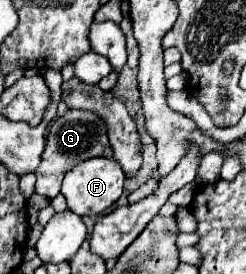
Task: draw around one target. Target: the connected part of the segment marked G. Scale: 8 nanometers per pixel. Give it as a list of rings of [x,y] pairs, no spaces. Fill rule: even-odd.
[[[69,109],[63,117],[55,119],[53,125],[49,127],[43,161],[41,161],[39,169],[35,171],[35,175],[37,175],[37,185],[35,185],[37,195],[43,195],[43,197],[47,197],[47,199],[53,199],[55,195],[59,195],[63,175],[65,175],[71,167],[75,167],[77,163],[81,163],[81,161],[85,161],[85,159],[91,159],[91,157],[113,157],[111,145],[109,145],[109,141],[107,141],[105,125],[103,125],[103,121],[101,121],[95,113],[91,113],[91,111]]]

